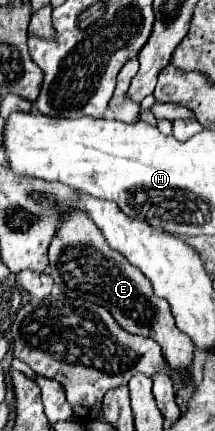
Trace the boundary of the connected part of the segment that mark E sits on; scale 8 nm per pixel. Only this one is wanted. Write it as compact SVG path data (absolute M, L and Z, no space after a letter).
M71 211L71 215L63 219L63 225L51 241L49 261L51 277L61 293L73 299L85 299L107 307L125 331L155 337L155 341L159 341L159 345L163 347L163 355L167 355L167 363L171 363L171 367L191 365L195 345L191 343L189 335L177 329L169 303L161 297L155 297L151 281L119 251L107 245L103 233L87 213Z

